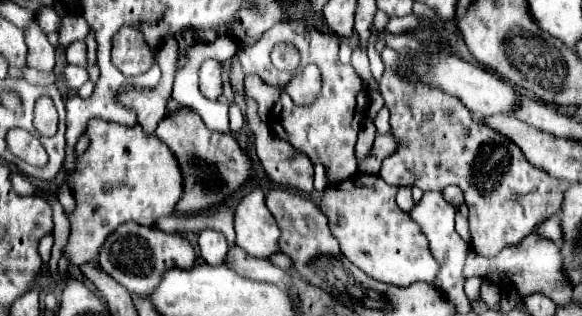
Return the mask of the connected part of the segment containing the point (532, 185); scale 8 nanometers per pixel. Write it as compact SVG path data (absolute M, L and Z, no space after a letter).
M386 69L386 71L384 71L384 81L380 81L380 93L382 93L384 101L386 101L388 111L390 111L390 133L392 133L392 137L394 137L396 143L398 143L396 151L382 161L382 169L380 169L382 179L386 179L386 183L390 183L390 185L416 185L416 187L420 187L420 189L458 185L458 187L464 191L464 199L466 199L466 205L468 205L468 209L470 209L470 213L468 213L470 245L472 245L472 249L474 249L478 255L488 257L488 259L494 259L504 247L514 247L514 245L518 245L518 243L528 235L528 231L534 229L536 223L540 223L542 219L546 219L546 215L558 211L558 203L562 203L562 193L564 193L562 187L560 187L560 183L558 183L556 179L552 179L550 175L546 175L546 171L532 167L532 165L526 161L526 157L522 155L520 147L514 145L514 143L510 143L504 135L498 135L496 131L490 131L488 127L482 127L480 123L474 123L472 113L470 113L458 99L446 95L444 91L434 91L434 89L430 89L430 87L422 87L422 85L416 85L416 83L406 83L406 81L400 79L400 75L398 75L394 69Z

